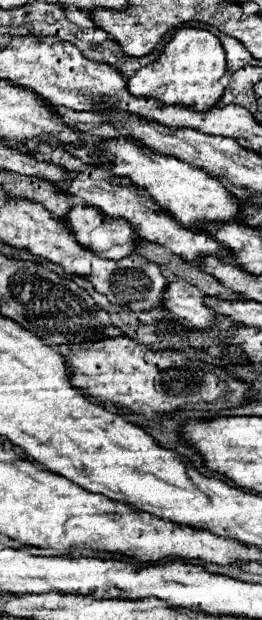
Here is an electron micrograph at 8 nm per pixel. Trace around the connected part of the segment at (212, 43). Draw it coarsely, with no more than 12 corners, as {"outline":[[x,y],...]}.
{"outline":[[180,28],[128,90],[212,108],[226,58],[204,28]]}

